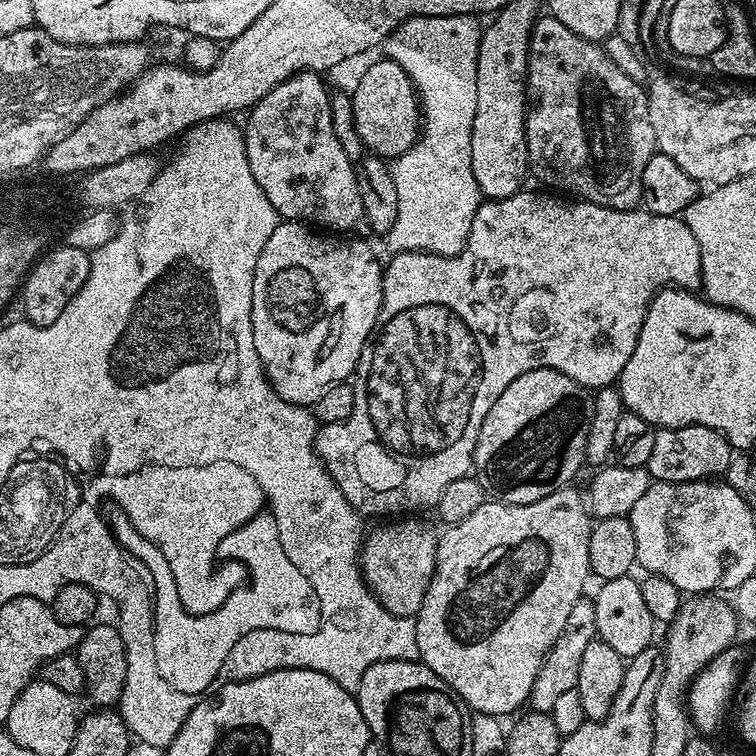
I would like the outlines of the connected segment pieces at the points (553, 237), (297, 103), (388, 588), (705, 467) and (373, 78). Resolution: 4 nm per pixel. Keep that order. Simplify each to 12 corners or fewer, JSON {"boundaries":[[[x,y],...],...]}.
{"boundaries":[[[485,199],[397,252],[316,452],[361,517],[435,509],[514,378],[611,388],[680,216]],[[325,77],[247,113],[244,158],[277,217],[365,227]],[[384,522],[360,571],[395,616],[415,617],[436,569],[438,532]],[[710,426],[656,428],[648,475],[685,484],[725,475],[734,455]],[[379,59],[350,95],[358,138],[391,162],[420,135],[420,97]]]}

